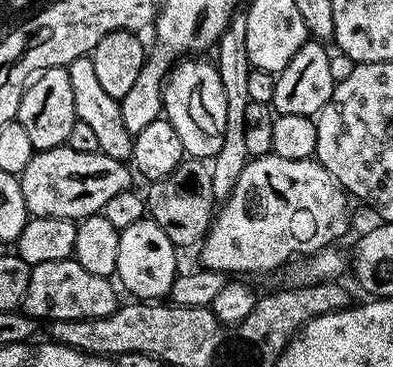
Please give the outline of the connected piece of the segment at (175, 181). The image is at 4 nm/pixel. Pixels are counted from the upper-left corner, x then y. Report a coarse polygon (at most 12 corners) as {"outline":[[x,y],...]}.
{"outline":[[186,157],[147,193],[171,244],[196,247],[215,219],[212,165]]}

